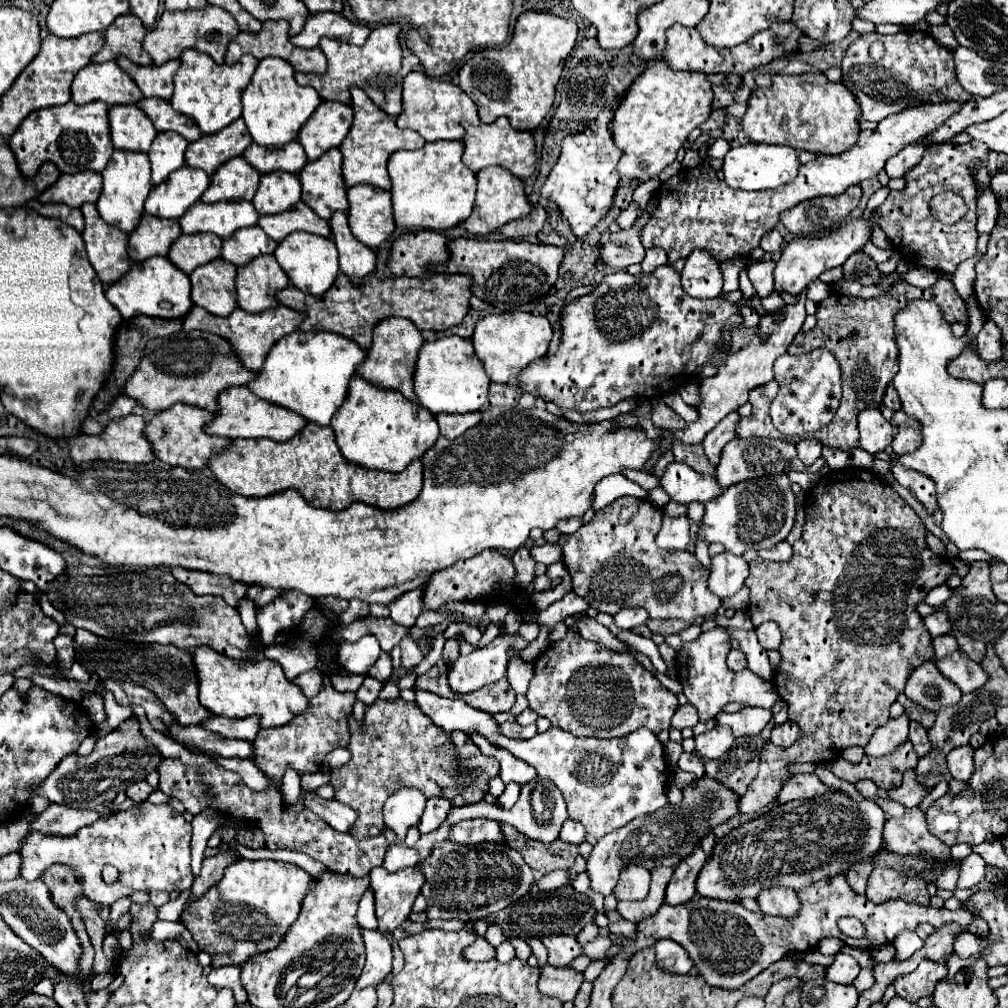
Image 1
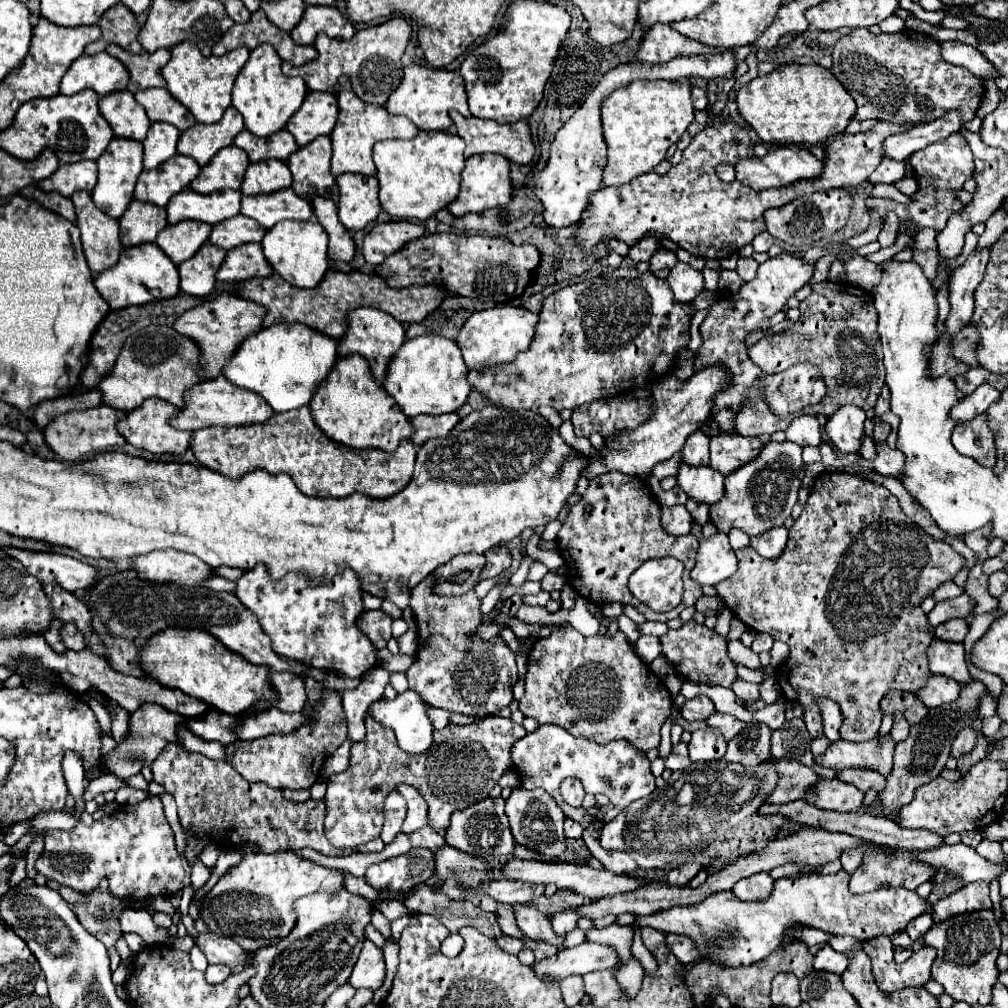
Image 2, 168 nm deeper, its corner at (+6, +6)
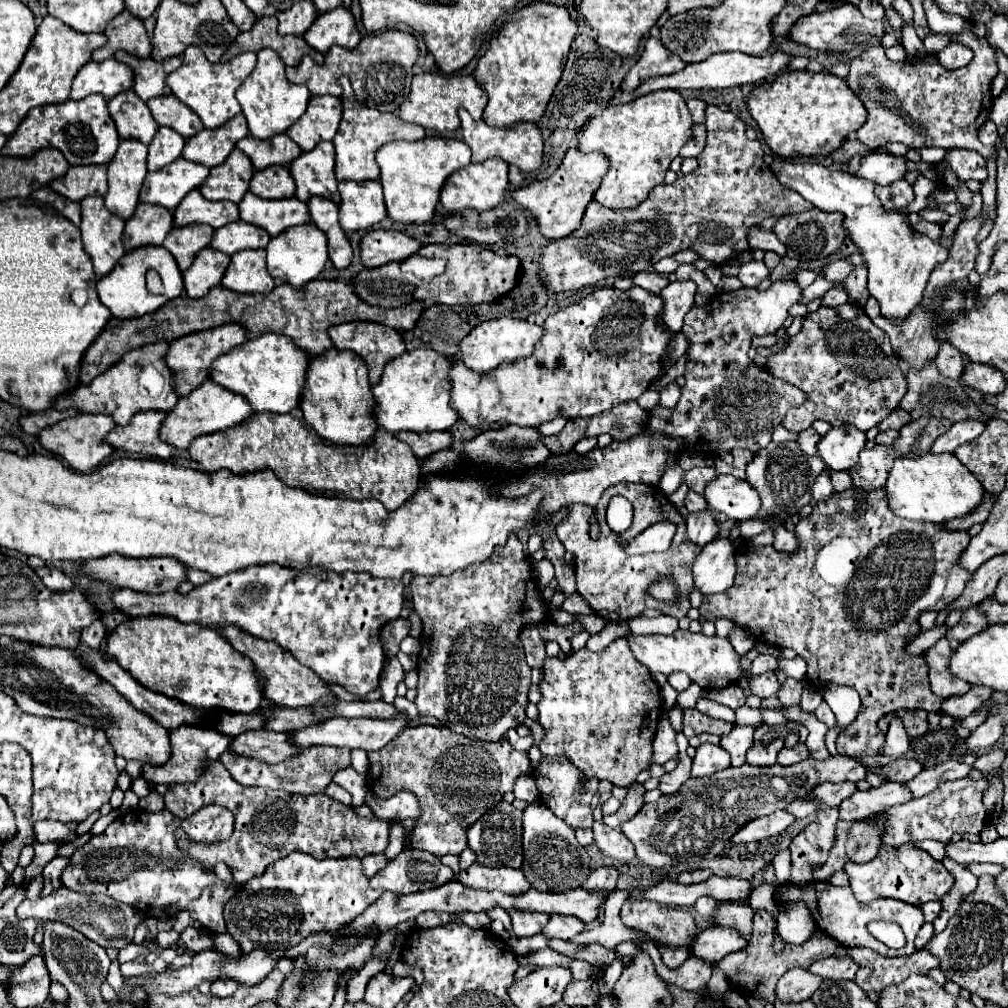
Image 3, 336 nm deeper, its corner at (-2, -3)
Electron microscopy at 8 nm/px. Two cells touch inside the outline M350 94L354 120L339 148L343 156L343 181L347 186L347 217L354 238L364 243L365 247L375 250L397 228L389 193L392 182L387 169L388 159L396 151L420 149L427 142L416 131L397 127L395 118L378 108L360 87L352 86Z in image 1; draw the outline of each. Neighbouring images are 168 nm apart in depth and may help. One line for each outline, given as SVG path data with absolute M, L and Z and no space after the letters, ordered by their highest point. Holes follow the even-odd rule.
M352 86L350 94L354 120L339 148L343 156L343 181L347 187L368 184L390 192L392 182L387 169L390 156L399 150L420 149L427 142L416 131L397 127L395 118L378 108L360 87Z
M368 184L347 187L348 222L352 235L369 249L378 249L397 226L388 191Z

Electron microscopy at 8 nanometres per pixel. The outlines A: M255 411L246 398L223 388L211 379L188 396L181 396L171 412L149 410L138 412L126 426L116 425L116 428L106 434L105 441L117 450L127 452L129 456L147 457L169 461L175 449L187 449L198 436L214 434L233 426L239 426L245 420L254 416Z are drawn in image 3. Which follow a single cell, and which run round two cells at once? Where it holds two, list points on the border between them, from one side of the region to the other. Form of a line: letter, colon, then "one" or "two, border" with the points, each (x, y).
A: two, border (167, 413), (159, 428), (159, 436), (174, 449)

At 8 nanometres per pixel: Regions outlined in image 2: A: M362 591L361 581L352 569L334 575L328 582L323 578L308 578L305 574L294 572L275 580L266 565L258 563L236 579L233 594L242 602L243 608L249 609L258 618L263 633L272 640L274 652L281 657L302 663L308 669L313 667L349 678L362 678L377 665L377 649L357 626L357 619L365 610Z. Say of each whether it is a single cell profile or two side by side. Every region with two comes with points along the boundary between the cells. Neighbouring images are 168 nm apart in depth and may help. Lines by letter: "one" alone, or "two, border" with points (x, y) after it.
A: one

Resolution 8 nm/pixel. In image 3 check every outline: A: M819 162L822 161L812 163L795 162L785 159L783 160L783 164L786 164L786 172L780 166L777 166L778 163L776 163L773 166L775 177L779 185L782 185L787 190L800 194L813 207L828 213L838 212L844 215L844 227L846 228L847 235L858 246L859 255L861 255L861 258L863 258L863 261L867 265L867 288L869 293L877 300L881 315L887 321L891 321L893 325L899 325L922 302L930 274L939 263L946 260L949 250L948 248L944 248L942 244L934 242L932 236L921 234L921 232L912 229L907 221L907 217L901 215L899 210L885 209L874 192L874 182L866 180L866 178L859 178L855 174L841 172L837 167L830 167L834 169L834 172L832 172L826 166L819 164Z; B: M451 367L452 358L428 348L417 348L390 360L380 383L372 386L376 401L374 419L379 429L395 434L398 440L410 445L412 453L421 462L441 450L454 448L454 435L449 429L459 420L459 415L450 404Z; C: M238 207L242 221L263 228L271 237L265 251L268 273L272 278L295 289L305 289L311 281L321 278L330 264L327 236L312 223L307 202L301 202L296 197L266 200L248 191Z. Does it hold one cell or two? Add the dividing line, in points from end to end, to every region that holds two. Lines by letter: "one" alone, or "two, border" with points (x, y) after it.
A: one
B: two, border (448, 430), (441, 429), (428, 432), (402, 430), (395, 434)
C: two, border (311, 223), (286, 228), (276, 236), (271, 237)

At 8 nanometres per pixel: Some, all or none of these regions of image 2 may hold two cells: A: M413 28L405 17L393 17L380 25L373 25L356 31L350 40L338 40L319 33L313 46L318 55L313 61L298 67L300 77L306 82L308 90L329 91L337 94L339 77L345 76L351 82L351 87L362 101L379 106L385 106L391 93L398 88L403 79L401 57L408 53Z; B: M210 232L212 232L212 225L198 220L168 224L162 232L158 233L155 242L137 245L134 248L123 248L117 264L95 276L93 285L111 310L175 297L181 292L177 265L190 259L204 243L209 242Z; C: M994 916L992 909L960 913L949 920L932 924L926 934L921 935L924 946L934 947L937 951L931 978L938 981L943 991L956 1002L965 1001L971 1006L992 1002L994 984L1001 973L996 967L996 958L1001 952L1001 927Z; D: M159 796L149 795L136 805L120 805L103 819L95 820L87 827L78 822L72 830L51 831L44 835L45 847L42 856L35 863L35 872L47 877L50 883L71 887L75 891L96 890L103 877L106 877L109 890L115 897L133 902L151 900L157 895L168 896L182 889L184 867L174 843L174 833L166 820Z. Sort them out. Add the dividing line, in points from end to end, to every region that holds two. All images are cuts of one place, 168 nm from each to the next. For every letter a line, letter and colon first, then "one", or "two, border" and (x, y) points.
A: one
B: two, border (154, 242), (164, 253), (176, 265)
C: one
D: one

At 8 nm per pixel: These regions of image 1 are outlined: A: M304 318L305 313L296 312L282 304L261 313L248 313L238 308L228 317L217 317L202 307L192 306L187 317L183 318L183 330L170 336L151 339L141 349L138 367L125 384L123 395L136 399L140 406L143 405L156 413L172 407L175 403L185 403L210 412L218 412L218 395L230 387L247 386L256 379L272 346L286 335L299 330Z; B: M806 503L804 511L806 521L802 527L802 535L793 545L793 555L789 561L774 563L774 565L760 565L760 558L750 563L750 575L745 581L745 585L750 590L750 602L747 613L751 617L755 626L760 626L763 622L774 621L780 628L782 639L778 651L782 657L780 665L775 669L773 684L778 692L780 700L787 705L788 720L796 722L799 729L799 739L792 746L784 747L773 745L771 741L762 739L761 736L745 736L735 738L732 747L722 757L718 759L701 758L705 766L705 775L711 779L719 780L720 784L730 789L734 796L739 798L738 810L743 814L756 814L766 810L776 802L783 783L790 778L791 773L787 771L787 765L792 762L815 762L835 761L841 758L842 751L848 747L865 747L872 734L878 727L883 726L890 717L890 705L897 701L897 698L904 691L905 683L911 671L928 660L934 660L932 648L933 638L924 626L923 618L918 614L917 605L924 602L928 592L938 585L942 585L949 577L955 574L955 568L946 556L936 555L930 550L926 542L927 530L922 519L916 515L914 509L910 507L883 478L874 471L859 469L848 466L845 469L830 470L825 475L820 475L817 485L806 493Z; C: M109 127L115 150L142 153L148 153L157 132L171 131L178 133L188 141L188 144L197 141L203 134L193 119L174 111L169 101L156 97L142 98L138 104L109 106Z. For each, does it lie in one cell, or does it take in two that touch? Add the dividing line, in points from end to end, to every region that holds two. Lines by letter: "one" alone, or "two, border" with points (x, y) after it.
A: two, border (183, 330), (206, 330), (224, 336), (231, 343), (239, 360), (257, 373)
B: two, border (765, 740), (758, 754), (757, 772), (744, 794), (739, 798)
C: two, border (137, 104), (147, 118), (157, 131)

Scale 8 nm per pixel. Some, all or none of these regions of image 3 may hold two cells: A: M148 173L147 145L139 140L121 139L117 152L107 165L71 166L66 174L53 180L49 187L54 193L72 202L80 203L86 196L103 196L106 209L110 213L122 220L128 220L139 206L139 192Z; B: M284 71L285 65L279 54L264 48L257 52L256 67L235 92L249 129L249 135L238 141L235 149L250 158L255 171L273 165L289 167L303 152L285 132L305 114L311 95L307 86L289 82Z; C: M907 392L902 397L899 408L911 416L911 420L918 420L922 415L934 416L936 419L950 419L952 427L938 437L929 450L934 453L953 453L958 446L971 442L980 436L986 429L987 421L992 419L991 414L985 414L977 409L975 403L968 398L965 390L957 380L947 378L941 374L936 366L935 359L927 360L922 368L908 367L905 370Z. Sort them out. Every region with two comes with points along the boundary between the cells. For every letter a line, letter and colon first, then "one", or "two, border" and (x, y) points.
A: two, border (107, 165), (107, 189), (104, 196)
B: two, border (284, 133), (279, 133), (267, 139), (249, 135)
C: two, border (986, 422), (976, 417), (970, 417), (959, 419), (952, 423)

